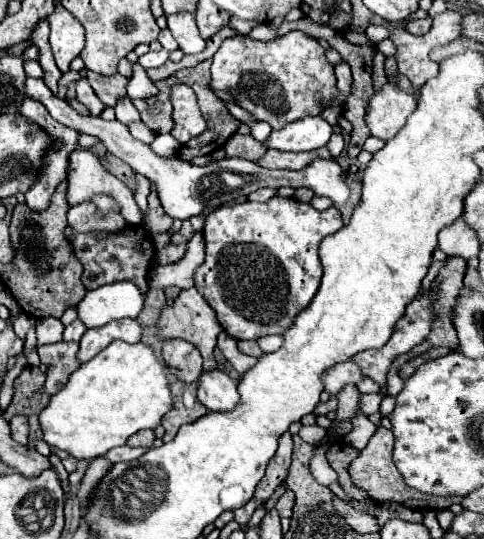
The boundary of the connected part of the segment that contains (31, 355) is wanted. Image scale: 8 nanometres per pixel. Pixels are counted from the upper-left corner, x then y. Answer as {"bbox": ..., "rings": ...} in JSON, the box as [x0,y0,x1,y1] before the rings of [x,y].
{"bbox":[24,328,40,366],"rings":[[[34,328],[26,334],[24,356],[28,360],[28,366],[40,366],[40,358],[38,358],[38,352],[36,352],[36,332],[34,332]]]}

